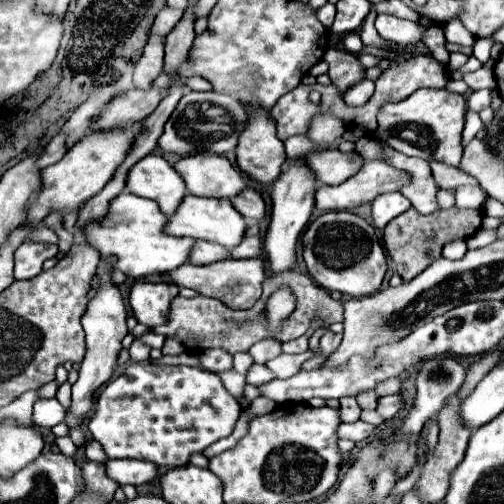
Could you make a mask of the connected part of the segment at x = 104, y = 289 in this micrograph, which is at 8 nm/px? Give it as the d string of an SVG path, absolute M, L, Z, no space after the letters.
M100 261L98 271L96 271L96 279L100 283L100 287L96 289L94 299L90 299L88 309L82 317L82 327L86 331L86 345L88 345L88 353L82 361L82 369L80 369L80 377L78 381L72 385L72 407L70 413L76 417L86 417L90 413L92 407L92 393L102 387L106 381L110 381L116 361L118 361L118 353L122 349L122 337L128 333L126 327L126 305L122 301L120 289L114 285L112 281L112 271L114 265L112 261Z

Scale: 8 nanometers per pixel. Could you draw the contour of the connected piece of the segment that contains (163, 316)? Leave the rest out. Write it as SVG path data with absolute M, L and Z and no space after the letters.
M138 281L130 291L130 307L138 323L154 329L168 321L168 311L172 299L178 295L180 287L174 283L148 283Z

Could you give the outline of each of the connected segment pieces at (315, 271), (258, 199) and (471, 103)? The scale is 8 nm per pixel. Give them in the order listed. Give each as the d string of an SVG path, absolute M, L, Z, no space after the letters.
M328 211L316 217L302 235L302 255L312 279L328 289L348 297L372 295L380 289L388 271L384 247L370 223L350 211Z
M248 189L246 193L242 193L240 197L232 197L230 199L232 205L236 205L236 209L248 219L248 221L262 221L266 215L266 205L264 199L258 191Z
M489 89L474 91L468 98L468 108L479 113L482 109L491 105L492 95Z

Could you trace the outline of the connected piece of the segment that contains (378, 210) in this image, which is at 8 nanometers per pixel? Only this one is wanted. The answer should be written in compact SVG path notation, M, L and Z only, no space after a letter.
M384 193L384 195L378 195L372 201L374 227L384 229L394 217L398 217L400 213L404 213L410 207L412 207L410 201L402 193Z

